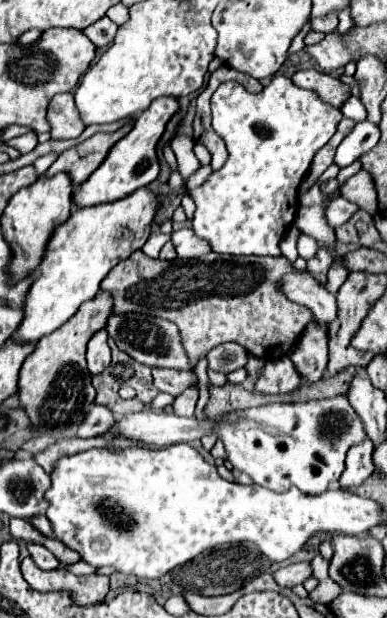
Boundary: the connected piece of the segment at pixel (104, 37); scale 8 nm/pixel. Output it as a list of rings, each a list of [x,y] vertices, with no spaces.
[[[105,16],[105,18],[97,20],[95,24],[87,26],[87,30],[83,30],[83,32],[87,34],[87,38],[91,38],[91,40],[93,40],[93,44],[95,44],[95,46],[103,48],[103,46],[107,46],[107,44],[111,44],[111,42],[113,42],[115,32],[117,32],[117,24],[115,24],[115,22],[111,22],[111,20]]]

